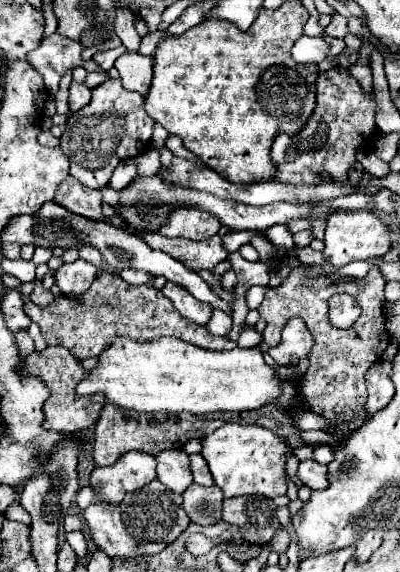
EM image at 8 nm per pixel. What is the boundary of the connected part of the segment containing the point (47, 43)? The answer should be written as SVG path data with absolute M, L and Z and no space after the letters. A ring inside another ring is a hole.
M55 31L43 37L41 47L29 51L26 58L31 67L43 75L49 93L57 93L63 75L81 65L81 51L79 41L67 39Z

